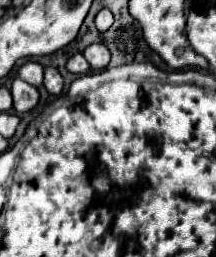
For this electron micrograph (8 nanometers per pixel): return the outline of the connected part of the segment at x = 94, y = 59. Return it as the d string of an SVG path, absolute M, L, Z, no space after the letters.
M103 42L87 46L83 56L87 58L87 62L91 64L93 70L103 70L109 64L109 50L107 50L107 46Z

